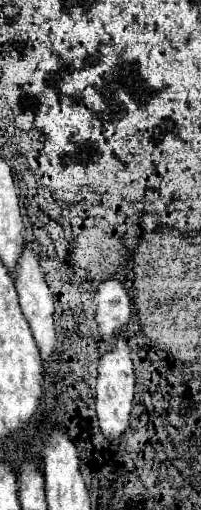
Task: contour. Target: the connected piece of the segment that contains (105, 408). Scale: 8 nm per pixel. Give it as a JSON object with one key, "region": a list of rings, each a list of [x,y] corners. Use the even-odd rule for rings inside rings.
{"region":[[[118,336],[112,350],[108,350],[98,364],[98,380],[96,380],[96,414],[102,428],[102,434],[108,440],[114,440],[122,436],[122,432],[128,426],[130,410],[132,410],[132,398],[134,398],[134,366],[132,366],[132,352],[124,336]]]}

